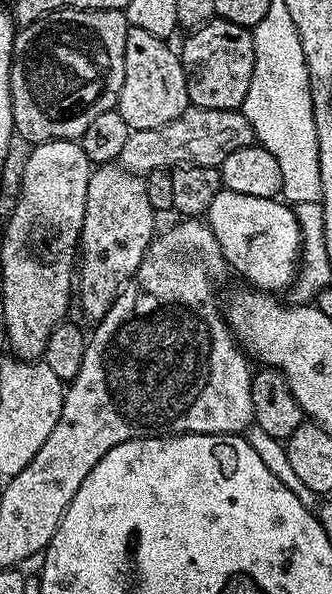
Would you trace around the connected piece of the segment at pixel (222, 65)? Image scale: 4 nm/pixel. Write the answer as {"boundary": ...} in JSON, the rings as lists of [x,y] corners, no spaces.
{"boundary":[[[215,16],[207,24],[190,29],[186,34],[189,35],[179,46],[179,53],[190,103],[212,110],[241,110],[245,105],[247,88],[251,88],[251,72],[255,68],[252,29]]]}

